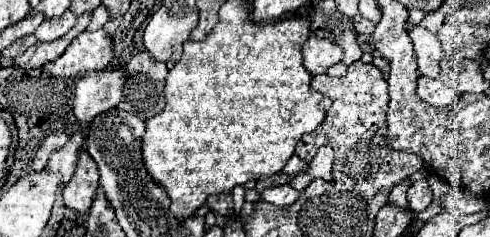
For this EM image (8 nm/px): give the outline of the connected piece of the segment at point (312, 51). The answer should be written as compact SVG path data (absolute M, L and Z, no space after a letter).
M311 34L307 38L307 42L303 44L303 60L305 60L305 68L317 76L323 74L329 66L337 64L343 58L343 52L339 46L335 46L331 40L325 38L317 38L315 34Z

